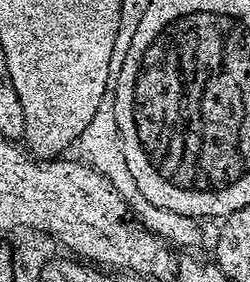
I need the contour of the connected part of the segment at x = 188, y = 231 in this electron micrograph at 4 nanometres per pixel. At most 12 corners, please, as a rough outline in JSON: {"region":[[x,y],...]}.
{"region":[[113,87],[104,90],[77,147],[81,159],[171,246],[197,242],[199,221],[152,206],[116,126]]}

